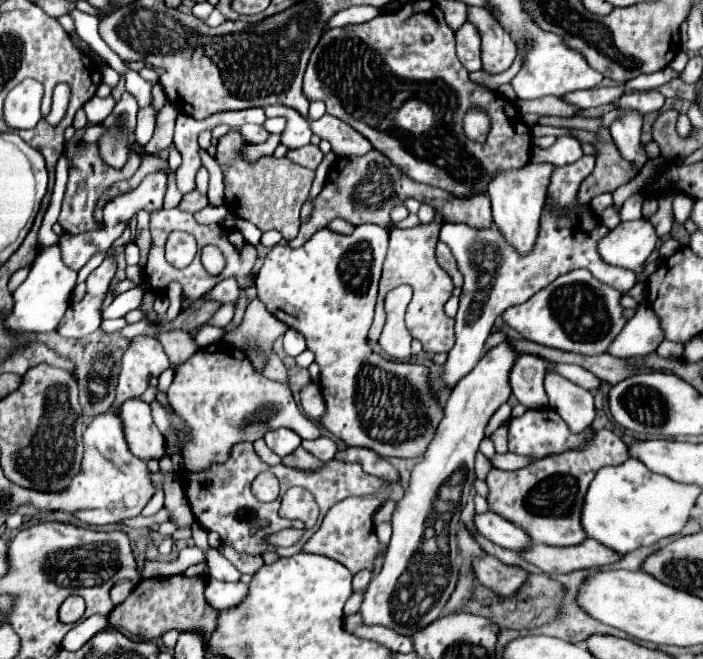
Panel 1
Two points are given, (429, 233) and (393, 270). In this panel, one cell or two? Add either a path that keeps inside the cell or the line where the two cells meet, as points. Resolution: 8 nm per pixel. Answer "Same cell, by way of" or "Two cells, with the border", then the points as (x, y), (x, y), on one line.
Same cell, by way of (412, 252)

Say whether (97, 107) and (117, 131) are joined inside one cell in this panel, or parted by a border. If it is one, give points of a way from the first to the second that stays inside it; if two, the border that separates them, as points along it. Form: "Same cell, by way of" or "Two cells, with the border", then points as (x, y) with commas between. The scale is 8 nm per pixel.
Two cells, with the border (102, 125), (104, 119), (107, 119), (108, 115), (112, 114), (112, 111), (115, 109), (117, 101)

